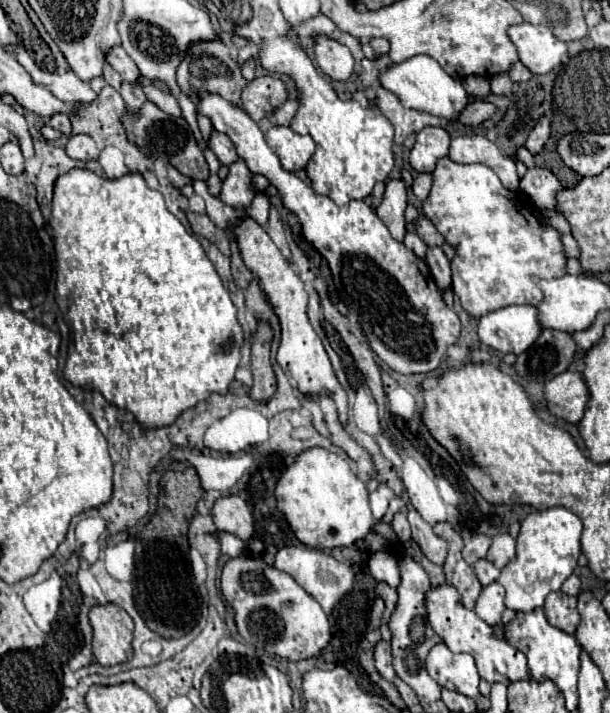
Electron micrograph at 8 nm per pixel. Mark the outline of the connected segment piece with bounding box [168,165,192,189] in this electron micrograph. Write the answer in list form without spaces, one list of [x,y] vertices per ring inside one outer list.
[[[168,165],[168,181],[170,181],[170,185],[174,185],[174,187],[184,187],[186,183],[192,183],[192,179],[190,177],[186,177],[186,175],[182,175],[182,173],[178,173],[172,165]]]

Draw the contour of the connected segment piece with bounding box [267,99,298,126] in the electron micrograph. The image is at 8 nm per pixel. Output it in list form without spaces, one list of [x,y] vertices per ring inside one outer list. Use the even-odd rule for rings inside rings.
[[[298,99],[287,100],[275,113],[268,116],[273,125],[289,126],[298,109]]]

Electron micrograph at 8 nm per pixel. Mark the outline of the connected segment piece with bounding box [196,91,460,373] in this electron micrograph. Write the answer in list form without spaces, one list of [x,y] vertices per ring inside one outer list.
[[[198,91],[196,95],[196,113],[208,117],[216,131],[232,139],[250,173],[264,175],[280,191],[284,207],[300,219],[302,235],[328,261],[340,299],[350,315],[356,315],[374,353],[398,373],[428,373],[438,369],[446,347],[460,335],[460,319],[446,307],[424,259],[418,259],[414,251],[394,241],[366,201],[350,201],[338,207],[330,197],[316,195],[302,179],[284,171],[276,153],[266,145],[258,123],[242,107],[218,93]]]

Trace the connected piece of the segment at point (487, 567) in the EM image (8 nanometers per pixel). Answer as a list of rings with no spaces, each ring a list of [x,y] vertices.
[[[480,559],[480,561],[476,561],[474,571],[476,571],[476,575],[478,575],[482,587],[494,583],[494,581],[498,579],[498,575],[500,575],[500,569],[496,569],[488,559]]]

